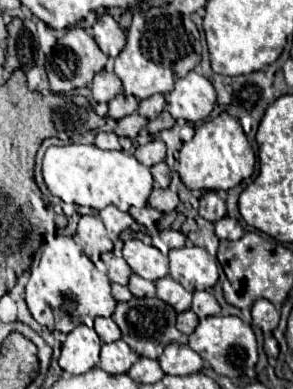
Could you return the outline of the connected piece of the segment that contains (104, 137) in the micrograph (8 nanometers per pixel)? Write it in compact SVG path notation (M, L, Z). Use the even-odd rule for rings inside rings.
M98 132L94 144L102 150L120 150L119 137L114 132Z

